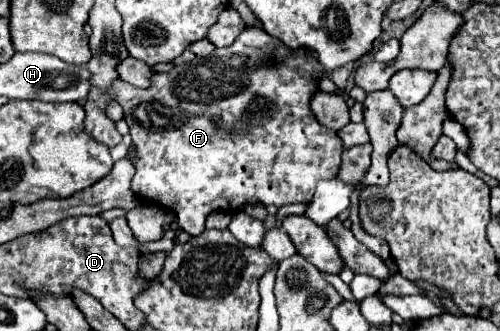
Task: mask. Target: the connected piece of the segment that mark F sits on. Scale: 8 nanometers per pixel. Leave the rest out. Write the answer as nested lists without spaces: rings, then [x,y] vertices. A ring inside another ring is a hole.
[[[254,26],[254,28],[246,28],[234,40],[234,44],[224,46],[224,48],[216,48],[214,54],[210,54],[208,58],[192,60],[190,64],[182,64],[182,66],[174,66],[174,70],[170,70],[170,72],[156,72],[152,76],[152,86],[148,90],[140,90],[140,88],[134,88],[132,84],[118,80],[110,92],[114,92],[116,102],[124,108],[124,114],[126,114],[124,120],[130,126],[130,136],[132,136],[132,142],[136,144],[138,156],[140,156],[134,162],[136,174],[132,178],[132,190],[136,192],[136,196],[140,200],[150,200],[150,202],[156,202],[156,204],[172,210],[178,216],[180,228],[184,232],[188,232],[190,236],[200,236],[204,232],[206,216],[212,212],[218,212],[218,210],[220,212],[238,212],[246,204],[264,204],[264,206],[270,206],[270,204],[274,204],[274,206],[310,204],[318,180],[332,178],[338,174],[340,154],[342,154],[342,142],[340,142],[338,134],[324,128],[316,120],[316,116],[310,112],[310,100],[314,98],[314,92],[320,90],[318,80],[322,74],[324,74],[324,70],[310,50],[306,50],[306,48],[292,50],[284,42],[280,42],[278,38],[270,36],[264,28]]]

